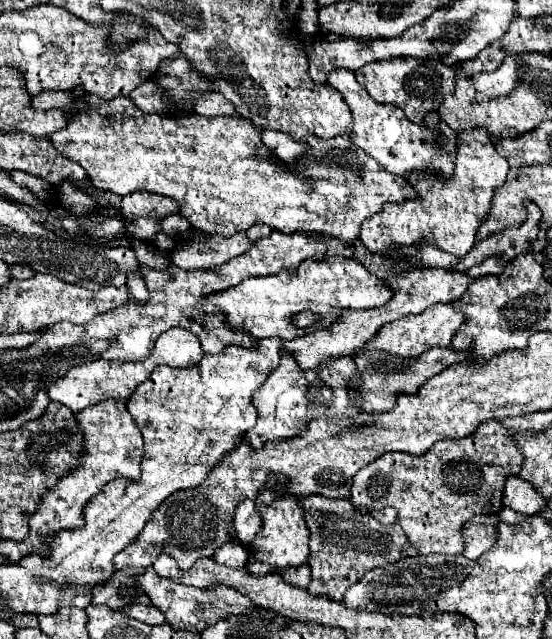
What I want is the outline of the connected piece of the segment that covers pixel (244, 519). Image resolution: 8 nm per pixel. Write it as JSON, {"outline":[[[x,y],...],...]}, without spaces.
{"outline":[[[244,499],[238,507],[236,507],[236,515],[234,515],[234,529],[236,529],[236,537],[242,543],[252,543],[254,535],[258,533],[258,529],[262,527],[262,517],[254,507],[252,499]]]}

